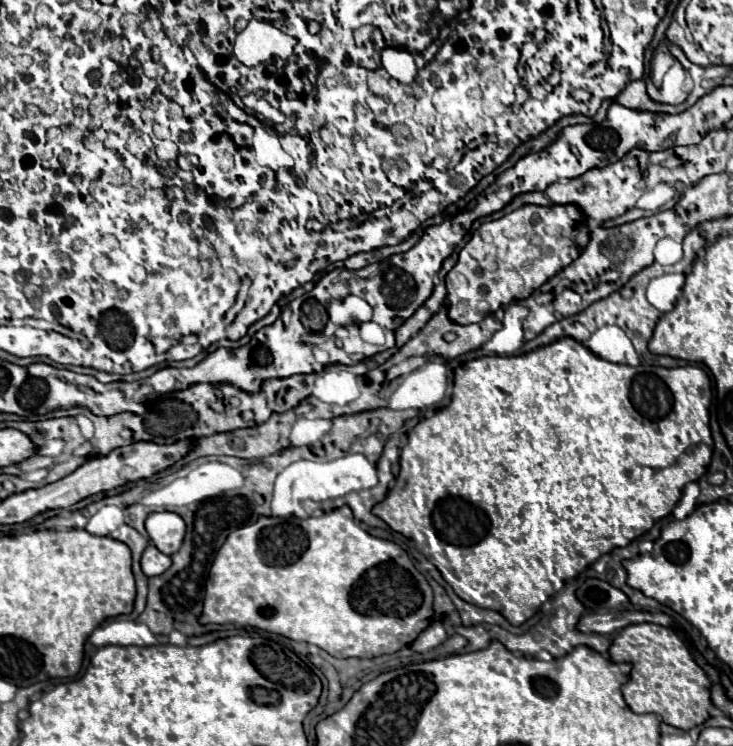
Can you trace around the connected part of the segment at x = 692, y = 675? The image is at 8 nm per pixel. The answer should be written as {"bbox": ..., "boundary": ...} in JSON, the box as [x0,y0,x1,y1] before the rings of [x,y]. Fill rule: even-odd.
{"bbox":[609,624,713,730],"boundary":[[[631,624],[625,626],[623,630],[619,630],[609,646],[609,658],[611,662],[629,662],[631,674],[629,674],[629,682],[623,684],[623,698],[627,702],[627,706],[637,712],[637,714],[647,714],[653,712],[657,714],[665,724],[675,726],[679,730],[691,730],[693,726],[703,724],[709,718],[709,708],[713,706],[711,702],[711,680],[709,676],[705,676],[705,672],[695,664],[693,656],[689,654],[685,642],[677,636],[677,632],[673,628],[667,626],[659,626],[659,624]]]}

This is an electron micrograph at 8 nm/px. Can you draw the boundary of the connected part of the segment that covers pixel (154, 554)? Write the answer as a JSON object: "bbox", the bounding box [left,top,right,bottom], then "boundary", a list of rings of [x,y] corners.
{"bbox":[141,544,171,576],"boundary":[[[149,544],[141,558],[141,570],[145,576],[159,576],[171,566],[171,558],[163,552],[159,552],[153,544]]]}

